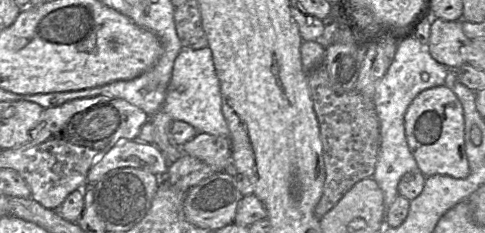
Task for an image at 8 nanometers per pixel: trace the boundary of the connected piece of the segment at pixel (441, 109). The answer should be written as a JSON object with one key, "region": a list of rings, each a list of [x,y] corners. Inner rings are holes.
{"region":[[[442,85],[421,92],[408,107],[404,121],[409,149],[422,174],[426,177],[446,175],[455,179],[469,176],[464,110],[451,89]]]}

